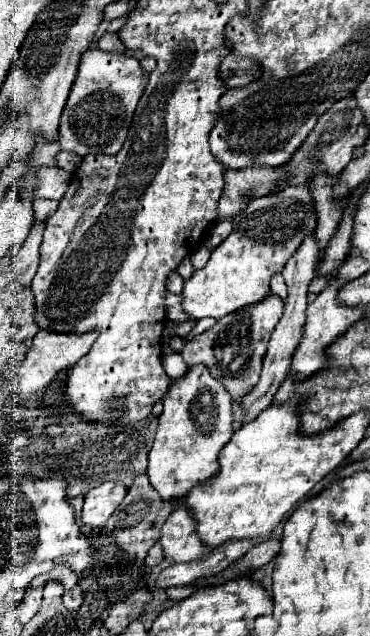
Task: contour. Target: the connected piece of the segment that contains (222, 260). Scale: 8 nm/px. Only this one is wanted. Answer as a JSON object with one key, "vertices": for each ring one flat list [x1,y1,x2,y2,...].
{"vertices":[[287,186,271,196,257,198,235,216,233,232,229,238,213,250,205,268,195,274,183,286,183,310,193,318,223,318,239,308,257,304,271,292,271,274,285,268,285,262,297,252,297,246,315,232,317,214,315,198,309,186]]}

